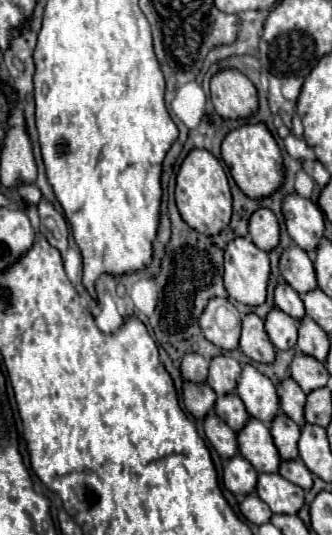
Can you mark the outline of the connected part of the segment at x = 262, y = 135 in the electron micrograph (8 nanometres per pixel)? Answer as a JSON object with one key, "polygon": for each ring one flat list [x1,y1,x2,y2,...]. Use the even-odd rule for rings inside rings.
{"polygon":[[244,124,244,126,232,130,222,142,222,158,224,158,226,166,230,168,234,182,248,198,254,198,254,200,268,198,284,182,286,170,284,170,282,152,264,124]]}

